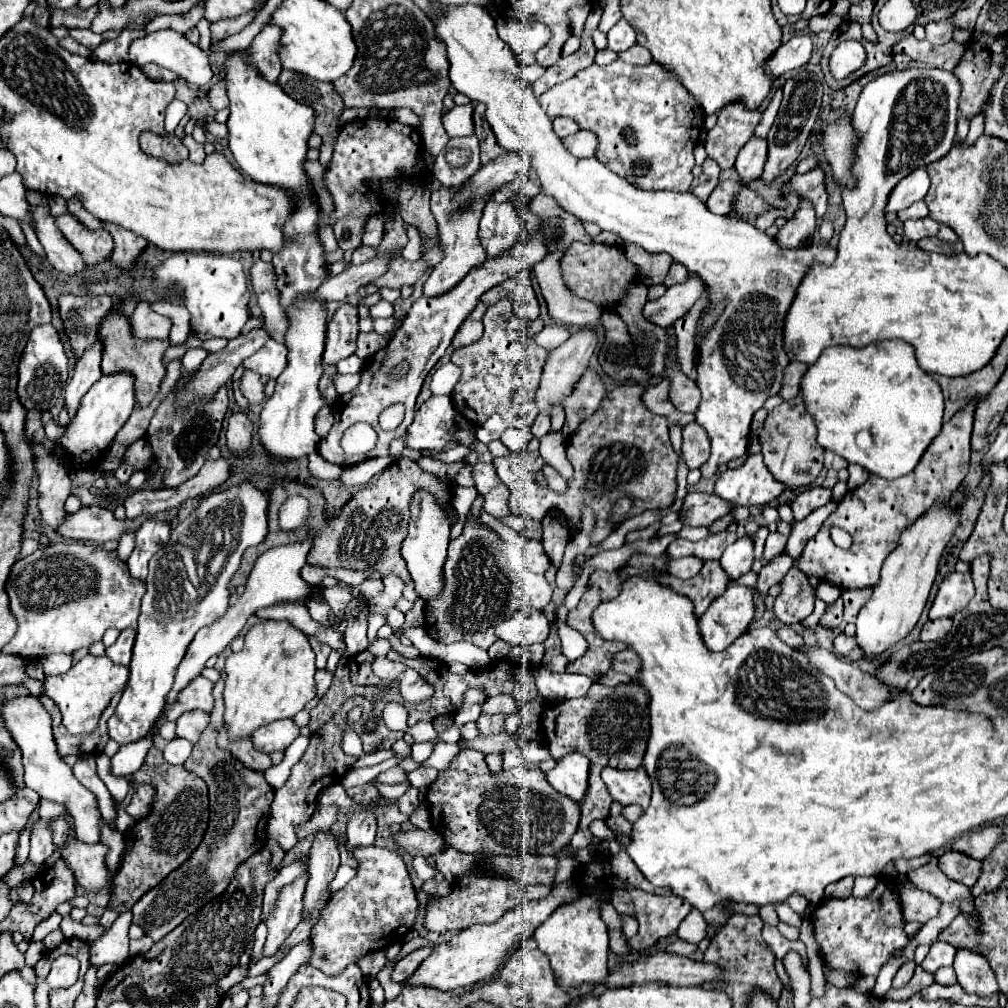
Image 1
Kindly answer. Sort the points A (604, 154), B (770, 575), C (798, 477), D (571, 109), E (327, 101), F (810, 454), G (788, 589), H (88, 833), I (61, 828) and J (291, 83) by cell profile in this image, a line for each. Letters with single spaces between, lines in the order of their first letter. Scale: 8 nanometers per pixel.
A D
B
C F
E J
G
H
I

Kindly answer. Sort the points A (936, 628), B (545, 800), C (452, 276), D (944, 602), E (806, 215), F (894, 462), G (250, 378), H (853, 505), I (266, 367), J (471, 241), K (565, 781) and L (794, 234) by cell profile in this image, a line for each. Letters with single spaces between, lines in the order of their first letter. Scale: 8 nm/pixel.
A
B
C J
D
E L
F
G
H
I
K

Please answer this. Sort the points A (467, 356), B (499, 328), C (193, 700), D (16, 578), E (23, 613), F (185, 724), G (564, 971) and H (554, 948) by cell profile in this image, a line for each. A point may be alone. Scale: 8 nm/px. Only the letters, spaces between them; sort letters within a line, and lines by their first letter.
A B
C
D E
F
G H

